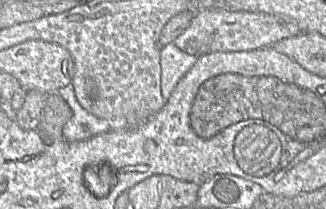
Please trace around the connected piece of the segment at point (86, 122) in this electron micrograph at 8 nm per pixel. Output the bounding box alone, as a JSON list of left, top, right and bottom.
[57,83,109,142]

